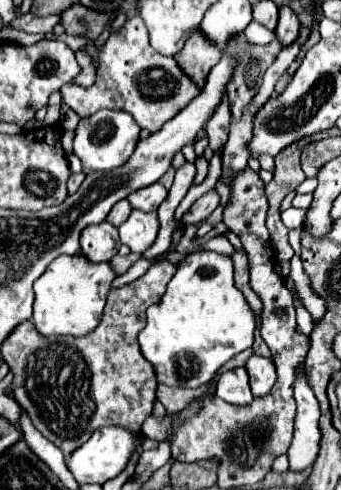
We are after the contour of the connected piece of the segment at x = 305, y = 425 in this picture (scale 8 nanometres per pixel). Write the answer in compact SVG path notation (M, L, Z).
M304 367L298 369L294 397L298 403L298 411L296 411L296 431L288 449L288 459L290 471L300 473L306 467L314 465L316 455L320 451L320 427L318 427L320 405L306 383Z

